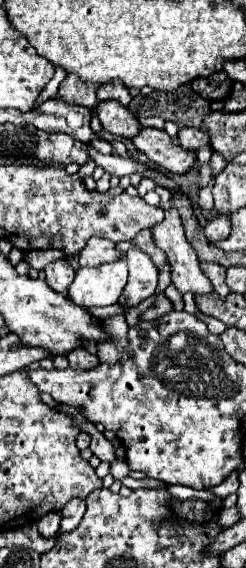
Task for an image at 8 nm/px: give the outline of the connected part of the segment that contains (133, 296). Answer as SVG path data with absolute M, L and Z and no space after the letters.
M130 250L126 254L126 262L128 262L128 268L130 268L130 276L128 276L128 284L126 284L118 302L124 308L130 308L130 306L136 306L142 300L150 298L156 292L158 268L140 250Z

